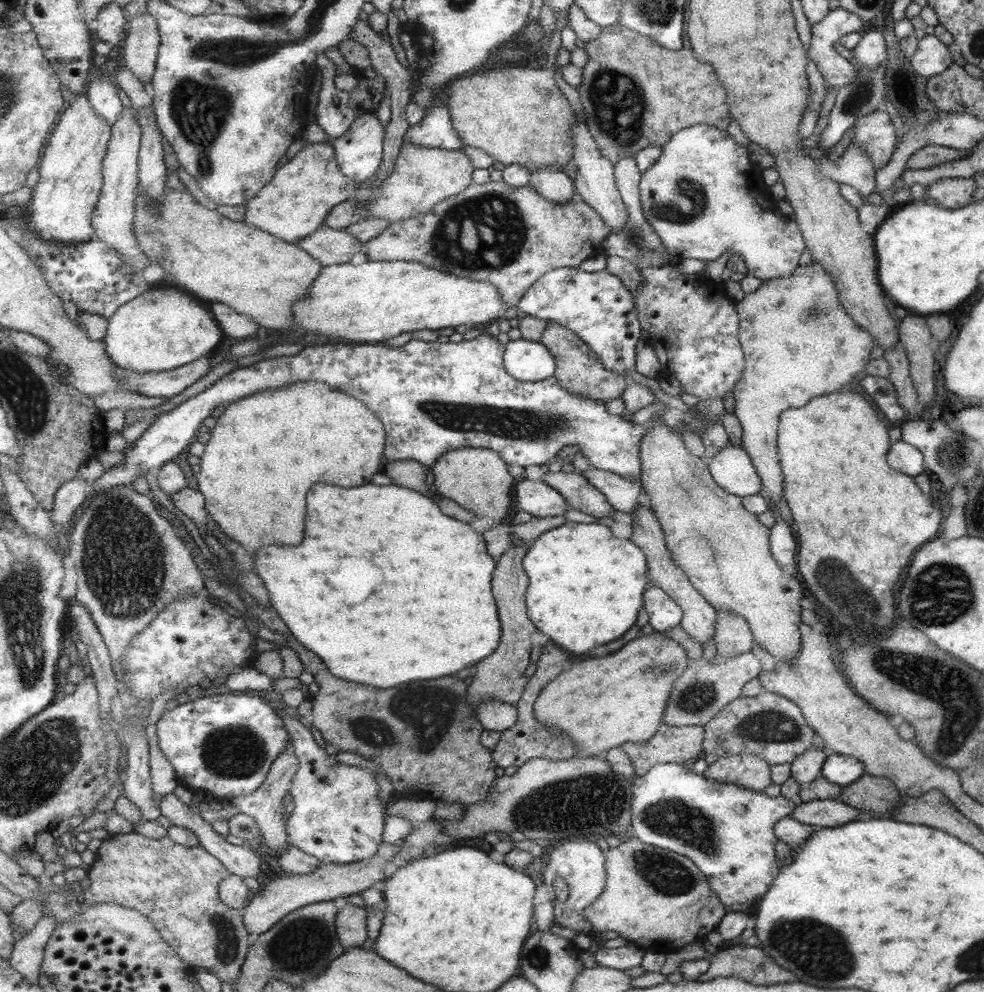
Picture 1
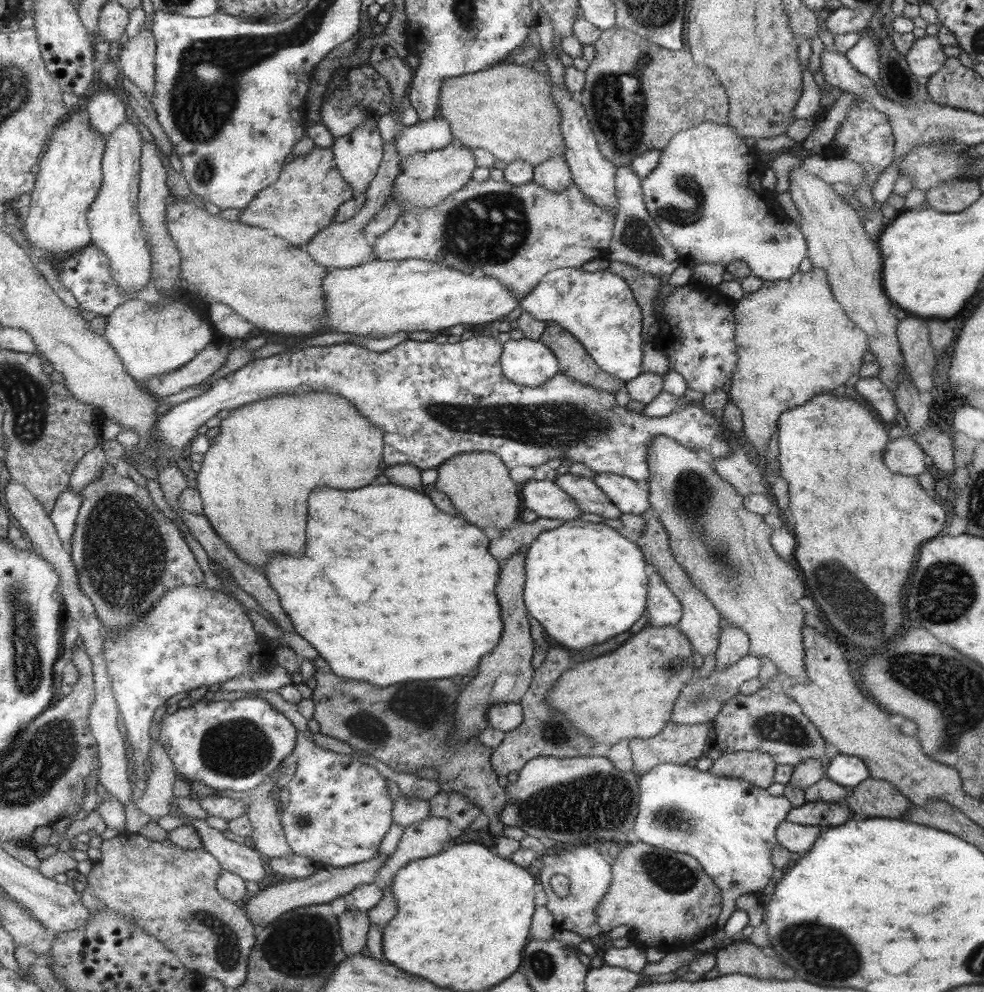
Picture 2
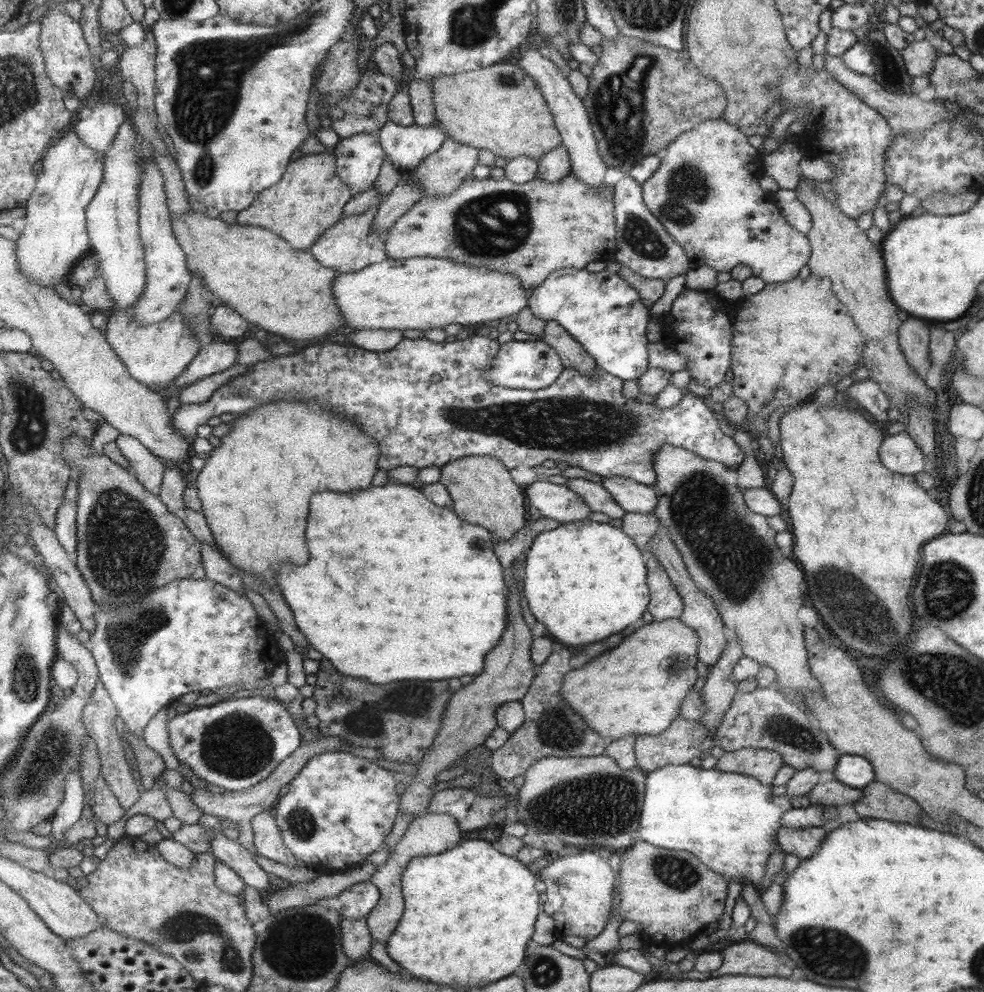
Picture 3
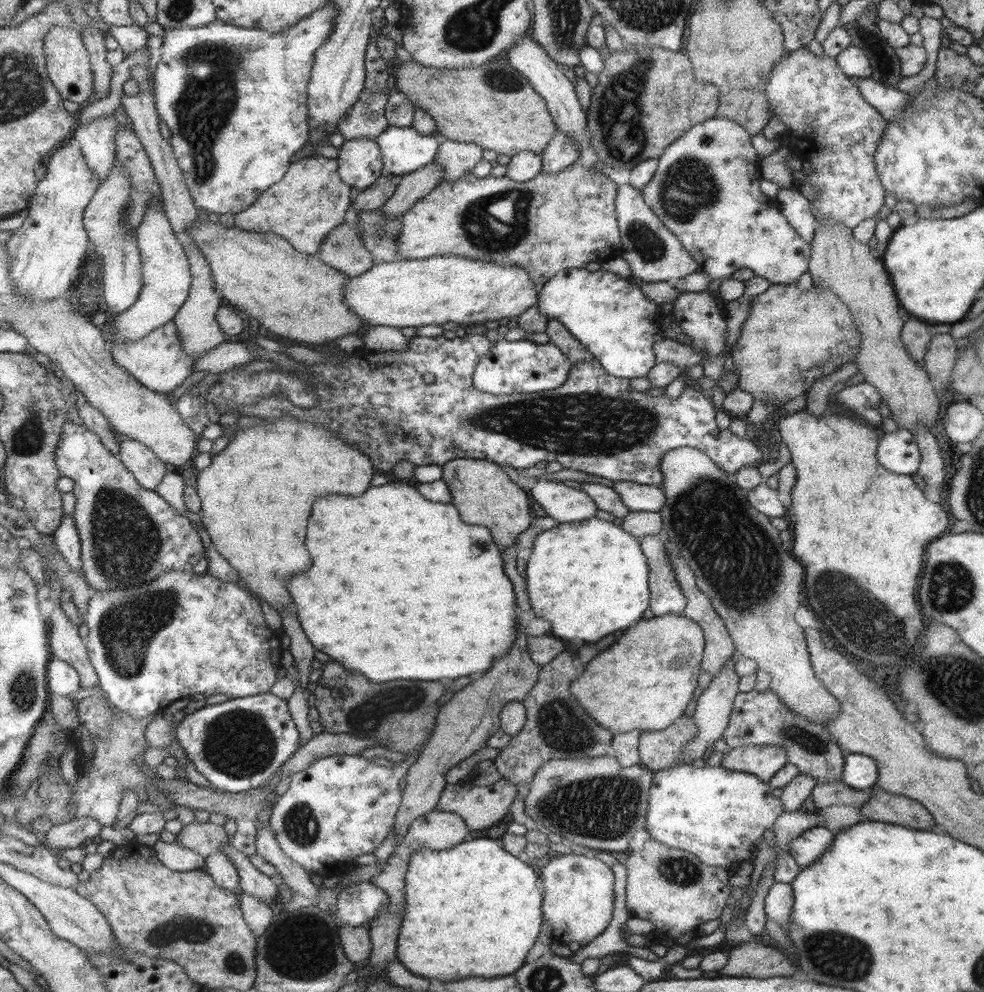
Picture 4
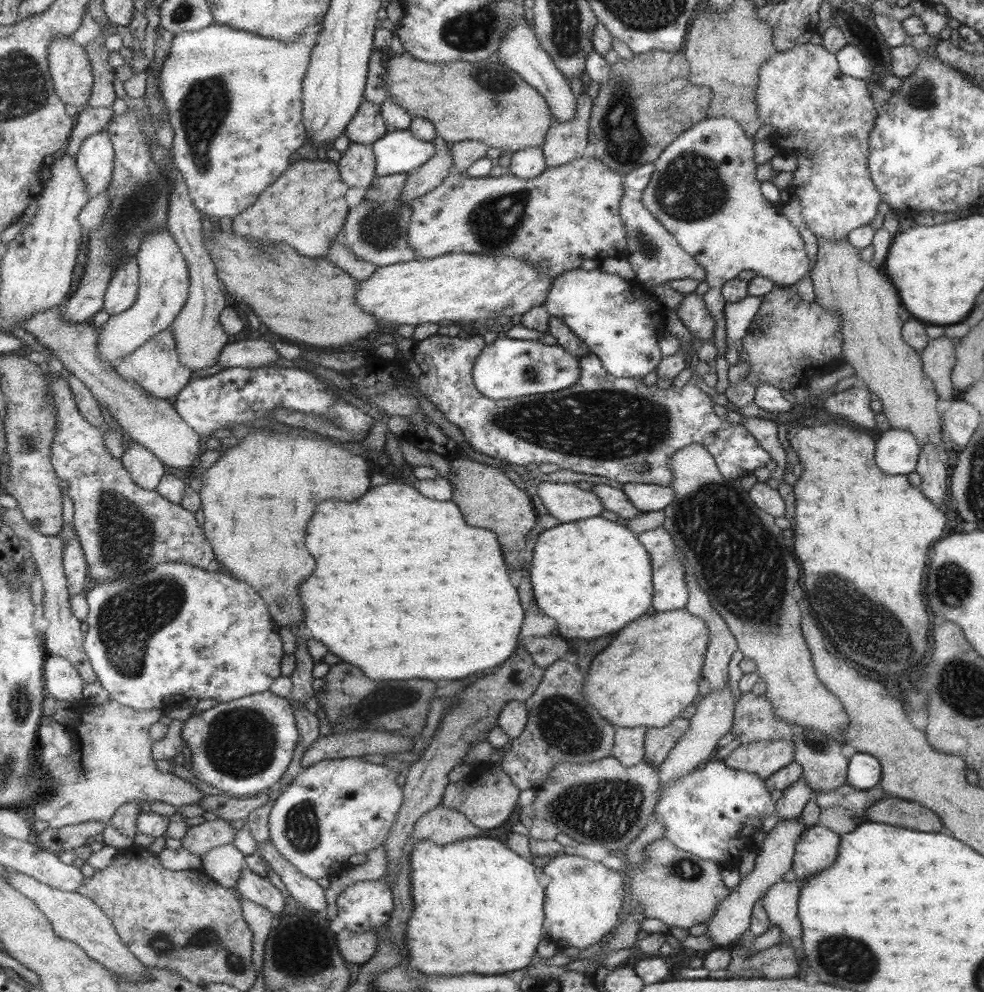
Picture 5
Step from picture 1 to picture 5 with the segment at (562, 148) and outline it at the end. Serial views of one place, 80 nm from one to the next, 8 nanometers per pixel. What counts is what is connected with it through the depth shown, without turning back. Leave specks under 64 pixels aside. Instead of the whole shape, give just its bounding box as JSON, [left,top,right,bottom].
[385,53,553,152]

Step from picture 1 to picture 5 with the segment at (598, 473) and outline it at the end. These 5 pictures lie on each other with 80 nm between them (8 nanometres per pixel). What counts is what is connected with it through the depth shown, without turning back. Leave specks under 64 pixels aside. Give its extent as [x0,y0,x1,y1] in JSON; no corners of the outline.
[621,482,673,513]

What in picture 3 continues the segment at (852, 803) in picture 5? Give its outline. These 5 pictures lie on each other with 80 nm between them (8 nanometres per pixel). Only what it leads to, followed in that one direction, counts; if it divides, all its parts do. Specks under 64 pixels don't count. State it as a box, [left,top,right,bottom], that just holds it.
[807,779,861,807]

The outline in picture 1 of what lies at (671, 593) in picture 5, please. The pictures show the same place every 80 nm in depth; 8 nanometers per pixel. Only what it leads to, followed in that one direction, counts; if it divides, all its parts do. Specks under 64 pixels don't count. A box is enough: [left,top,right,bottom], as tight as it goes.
[644,585,683,631]

